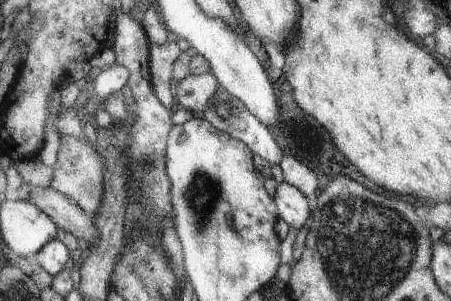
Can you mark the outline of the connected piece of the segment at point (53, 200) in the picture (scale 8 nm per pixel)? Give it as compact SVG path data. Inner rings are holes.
M29 186L28 201L46 214L55 226L76 239L85 240L89 246L98 237L91 218L59 191L46 187Z

